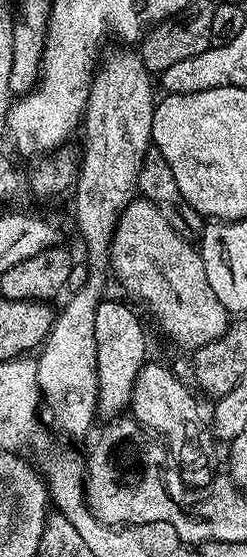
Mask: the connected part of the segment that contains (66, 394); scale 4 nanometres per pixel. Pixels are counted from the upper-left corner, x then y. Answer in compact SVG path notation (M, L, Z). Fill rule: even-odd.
M125 50L129 52L117 52L109 61L102 63L98 67L93 77L93 89L89 91L89 105L85 108L85 118L83 121L83 133L85 132L85 154L79 160L79 173L77 176L77 183L75 185L75 193L77 192L77 201L73 204L73 212L77 215L77 224L81 227L81 232L85 235L85 248L89 251L87 263L89 265L89 277L87 278L87 286L76 289L72 294L73 297L65 304L65 309L56 313L53 321L53 328L49 332L49 336L45 339L45 343L39 349L39 355L36 357L37 362L37 381L41 387L44 396L44 407L49 407L49 416L53 419L53 424L57 428L62 428L65 432L85 432L93 424L93 419L98 419L99 409L97 407L97 343L95 342L95 314L97 307L100 306L105 292L105 272L107 276L107 269L110 267L109 262L109 247L113 241L113 231L117 228L117 219L121 217L122 210L129 205L135 198L137 192L137 179L139 178L139 166L145 157L145 151L151 146L153 139L153 109L155 107L155 95L153 96L153 84L155 88L155 80L151 75L149 68L142 62L140 55L133 50Z

